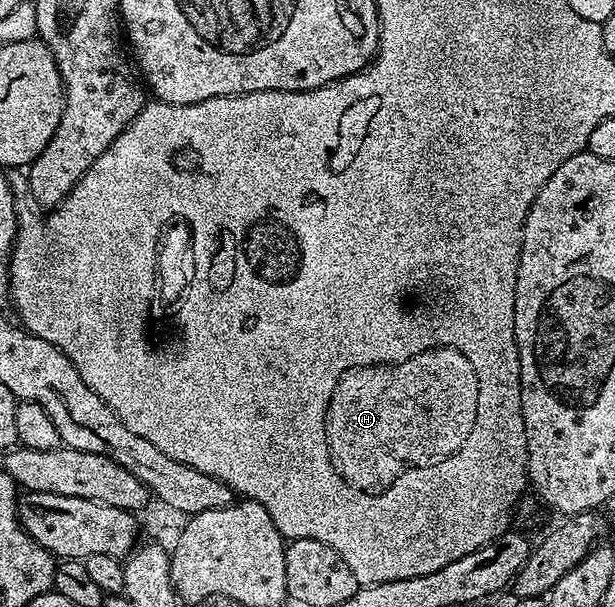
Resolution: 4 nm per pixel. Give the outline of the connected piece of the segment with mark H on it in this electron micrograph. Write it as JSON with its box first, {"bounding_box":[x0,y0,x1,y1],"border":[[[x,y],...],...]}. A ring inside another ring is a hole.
{"bounding_box":[327,352,481,498],"border":[[[463,352],[427,354],[393,372],[367,370],[349,374],[331,406],[331,448],[327,448],[331,475],[352,494],[381,498],[400,478],[412,474],[407,472],[409,466],[431,462],[434,469],[435,465],[451,461],[462,453],[475,432],[481,392],[475,362]]]}

